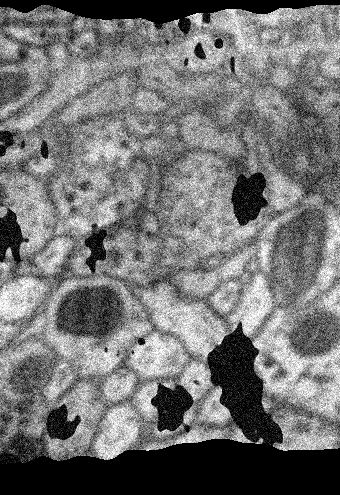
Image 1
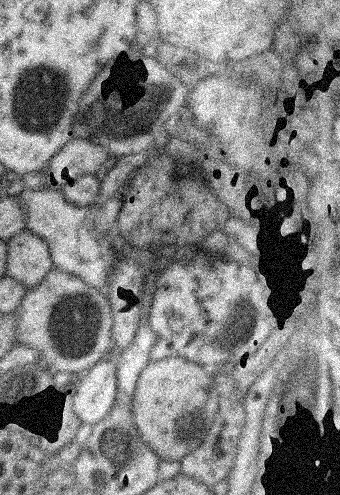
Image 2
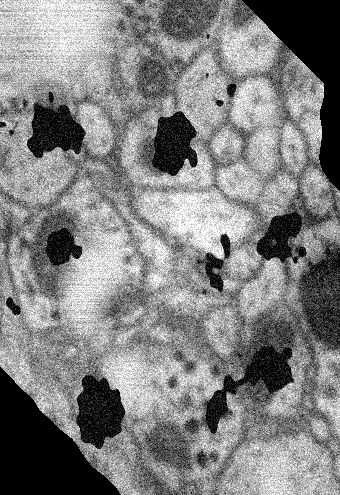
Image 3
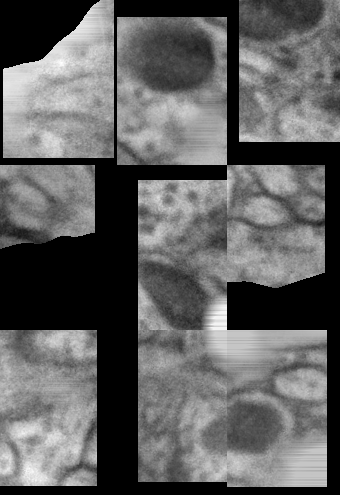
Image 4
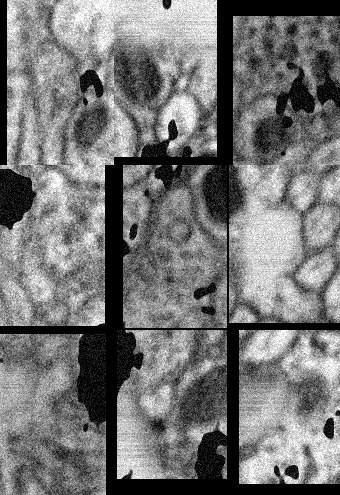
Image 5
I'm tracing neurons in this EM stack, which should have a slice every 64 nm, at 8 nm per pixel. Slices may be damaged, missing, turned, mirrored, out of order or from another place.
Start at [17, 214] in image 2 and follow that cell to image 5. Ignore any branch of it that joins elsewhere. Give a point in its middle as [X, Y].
[312, 275]

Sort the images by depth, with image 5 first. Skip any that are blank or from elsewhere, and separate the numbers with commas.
5, 1, 2, 4, 3

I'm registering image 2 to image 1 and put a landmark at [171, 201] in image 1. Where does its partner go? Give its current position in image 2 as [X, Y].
[180, 237]

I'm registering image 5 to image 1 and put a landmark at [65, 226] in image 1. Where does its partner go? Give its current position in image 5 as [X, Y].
[138, 191]

